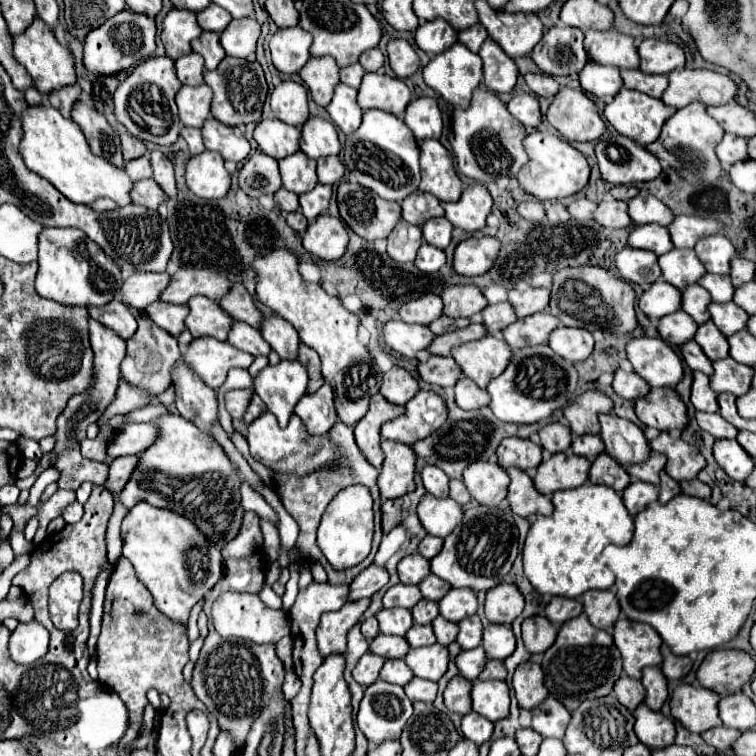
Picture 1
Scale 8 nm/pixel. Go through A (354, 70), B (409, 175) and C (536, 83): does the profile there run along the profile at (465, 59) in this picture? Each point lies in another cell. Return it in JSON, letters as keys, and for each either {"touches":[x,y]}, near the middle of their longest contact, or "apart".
{"A":"apart","B":"apart","C":"apart"}

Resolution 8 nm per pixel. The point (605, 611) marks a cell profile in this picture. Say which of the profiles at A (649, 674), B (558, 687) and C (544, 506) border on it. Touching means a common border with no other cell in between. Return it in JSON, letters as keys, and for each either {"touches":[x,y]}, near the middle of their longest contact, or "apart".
{"A":"apart","B":{"touches":[593,625]},"C":"apart"}

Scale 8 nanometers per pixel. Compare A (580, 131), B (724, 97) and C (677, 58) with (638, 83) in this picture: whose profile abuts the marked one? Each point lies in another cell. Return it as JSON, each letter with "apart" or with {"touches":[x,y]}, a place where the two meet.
{"A":"apart","B":{"touches":[667,86]},"C":{"touches":[652,73]}}

